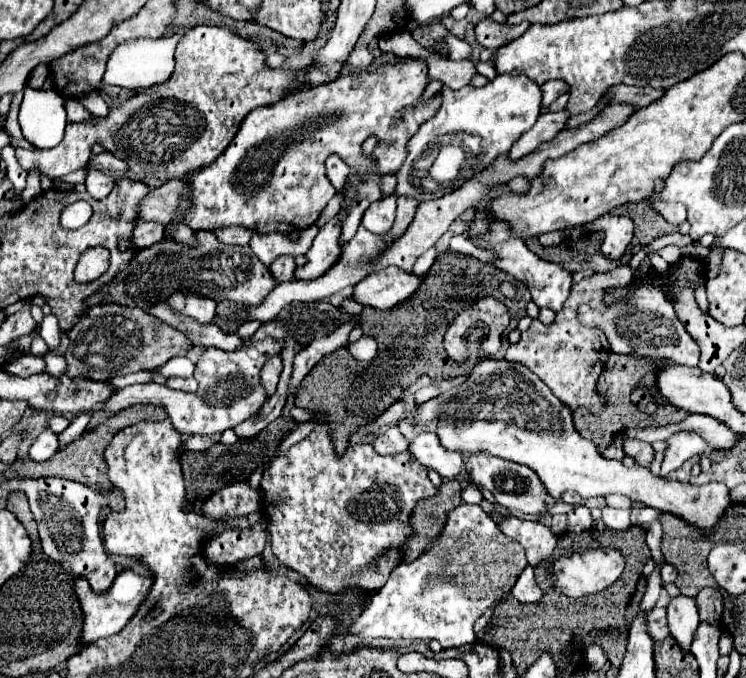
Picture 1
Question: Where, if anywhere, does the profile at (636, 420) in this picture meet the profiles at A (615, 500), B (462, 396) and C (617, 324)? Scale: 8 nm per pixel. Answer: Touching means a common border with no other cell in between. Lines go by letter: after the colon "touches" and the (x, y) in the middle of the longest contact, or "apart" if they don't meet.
A: apart
B: touches (582, 435)
C: touches (622, 355)

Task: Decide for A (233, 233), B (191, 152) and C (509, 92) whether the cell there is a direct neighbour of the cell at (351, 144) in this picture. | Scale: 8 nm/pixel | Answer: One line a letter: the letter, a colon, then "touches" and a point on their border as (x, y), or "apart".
A: touches (233, 225)
B: touches (234, 135)
C: touches (417, 131)

